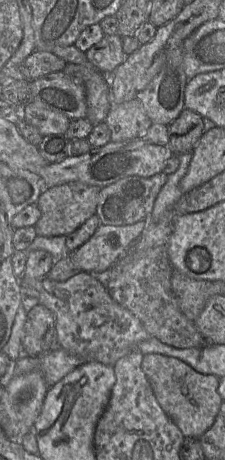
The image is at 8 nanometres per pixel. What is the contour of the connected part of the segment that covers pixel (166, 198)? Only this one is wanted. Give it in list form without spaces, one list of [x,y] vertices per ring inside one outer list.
[[[193,150],[179,155],[179,166],[175,172],[168,175],[166,183],[155,200],[149,219],[158,219],[165,210],[174,207],[183,198],[184,194],[179,184],[188,171],[192,152]]]

